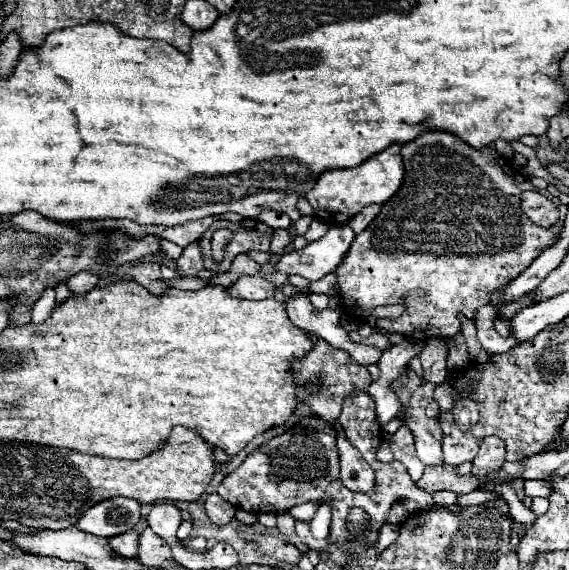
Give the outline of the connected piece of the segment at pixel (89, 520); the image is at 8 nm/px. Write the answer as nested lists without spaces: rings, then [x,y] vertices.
[[[109,498],[85,512],[85,516],[81,516],[81,520],[77,522],[77,528],[99,538],[111,538],[133,530],[139,518],[141,504],[137,500]]]

